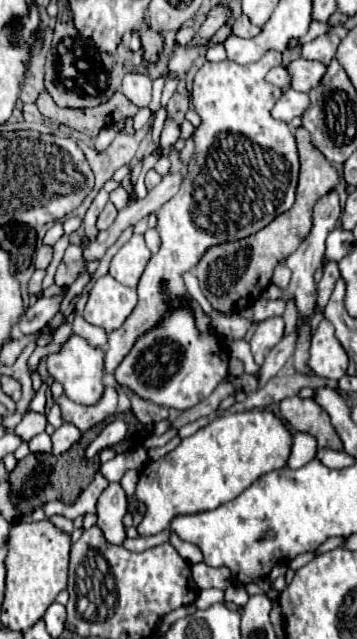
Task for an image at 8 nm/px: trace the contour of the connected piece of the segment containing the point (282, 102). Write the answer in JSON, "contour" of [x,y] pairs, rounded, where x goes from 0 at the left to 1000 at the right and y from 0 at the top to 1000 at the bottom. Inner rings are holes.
{"contour":[[[804,139],[804,142],[787,146],[782,158],[759,171],[759,180],[770,186],[782,186],[782,189],[810,192],[821,183],[843,183],[860,167],[866,167],[860,146],[843,146],[843,142],[826,142],[826,139]]]}

